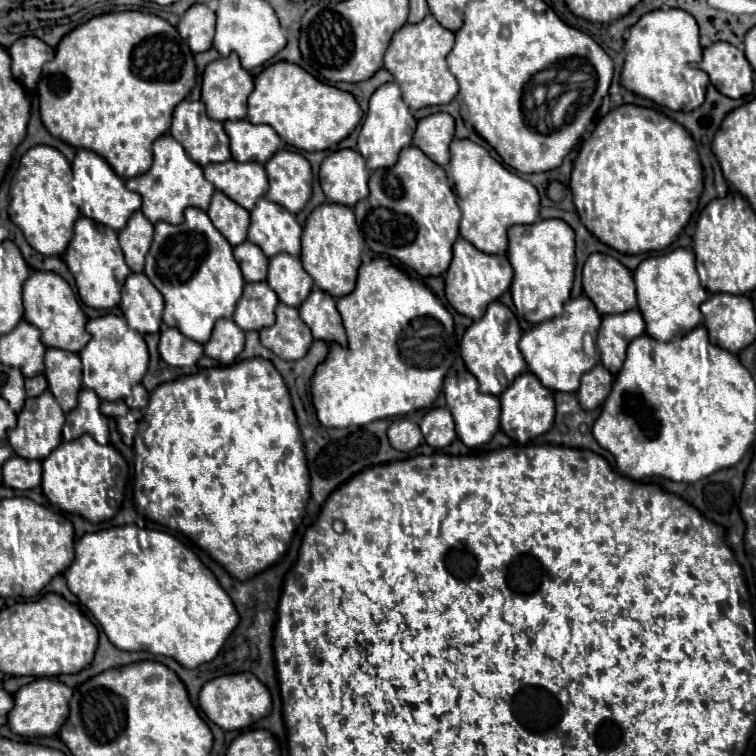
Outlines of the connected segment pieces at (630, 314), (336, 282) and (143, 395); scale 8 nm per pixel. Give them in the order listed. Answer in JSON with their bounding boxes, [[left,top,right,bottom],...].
[[598,310,644,376],[302,204,364,298],[126,384,148,408]]

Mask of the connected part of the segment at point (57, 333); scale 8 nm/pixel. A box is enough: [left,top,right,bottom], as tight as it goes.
[24,272,90,352]

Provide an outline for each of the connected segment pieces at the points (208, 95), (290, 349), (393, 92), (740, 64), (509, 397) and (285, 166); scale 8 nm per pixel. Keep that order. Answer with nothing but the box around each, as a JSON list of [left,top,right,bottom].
[[202,54,254,122],[260,304,312,360],[358,82,416,170],[700,42,754,98],[500,372,554,444],[264,150,312,214]]

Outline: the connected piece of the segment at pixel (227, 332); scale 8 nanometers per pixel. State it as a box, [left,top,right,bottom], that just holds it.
[204,320,244,366]

